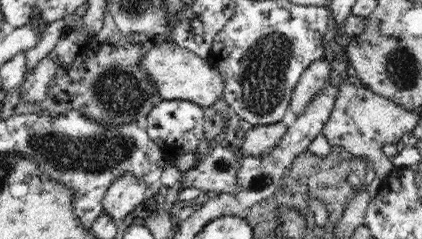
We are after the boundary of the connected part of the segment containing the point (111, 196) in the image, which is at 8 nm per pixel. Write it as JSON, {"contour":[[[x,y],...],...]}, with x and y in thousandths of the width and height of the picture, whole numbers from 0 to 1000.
{"contour":[[[294,724],[280,741],[242,833],[246,887],[270,916],[294,916],[318,883],[325,858],[360,816],[360,799],[336,749],[313,724]]]}

